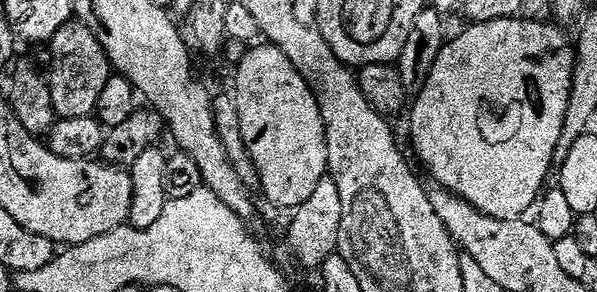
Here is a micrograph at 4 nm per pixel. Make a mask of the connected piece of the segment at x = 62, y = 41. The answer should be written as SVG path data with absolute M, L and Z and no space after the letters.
M78 18L70 19L66 25L60 26L60 30L56 30L54 38L48 44L48 48L50 48L48 83L51 92L51 106L54 108L54 114L58 120L94 116L98 110L100 94L104 91L104 86L108 86L112 75L110 59L107 58L105 48L98 41L95 29L93 27L90 29L88 25L81 24L78 20Z

